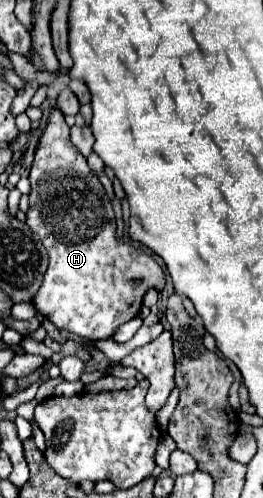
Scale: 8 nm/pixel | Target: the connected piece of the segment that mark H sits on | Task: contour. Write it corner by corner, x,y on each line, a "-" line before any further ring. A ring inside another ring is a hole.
51,108
47,126
39,136
29,180
31,206
27,212
27,226
41,238
41,244
45,246
49,256
49,266
43,276
43,284
33,298
35,308
39,308
43,316
49,318
57,328
67,328
79,338
87,338
93,342
111,338
121,324
139,316
143,294
149,288
161,290
165,286
165,274
161,266
149,254
145,254
145,250
135,248
133,244
115,236
117,224
113,206
109,204
109,198
99,178
89,170
87,160
81,156
81,152
77,152
77,148
73,148
69,140
69,126
65,124
59,108
-
133,278
141,278
141,286
131,286

